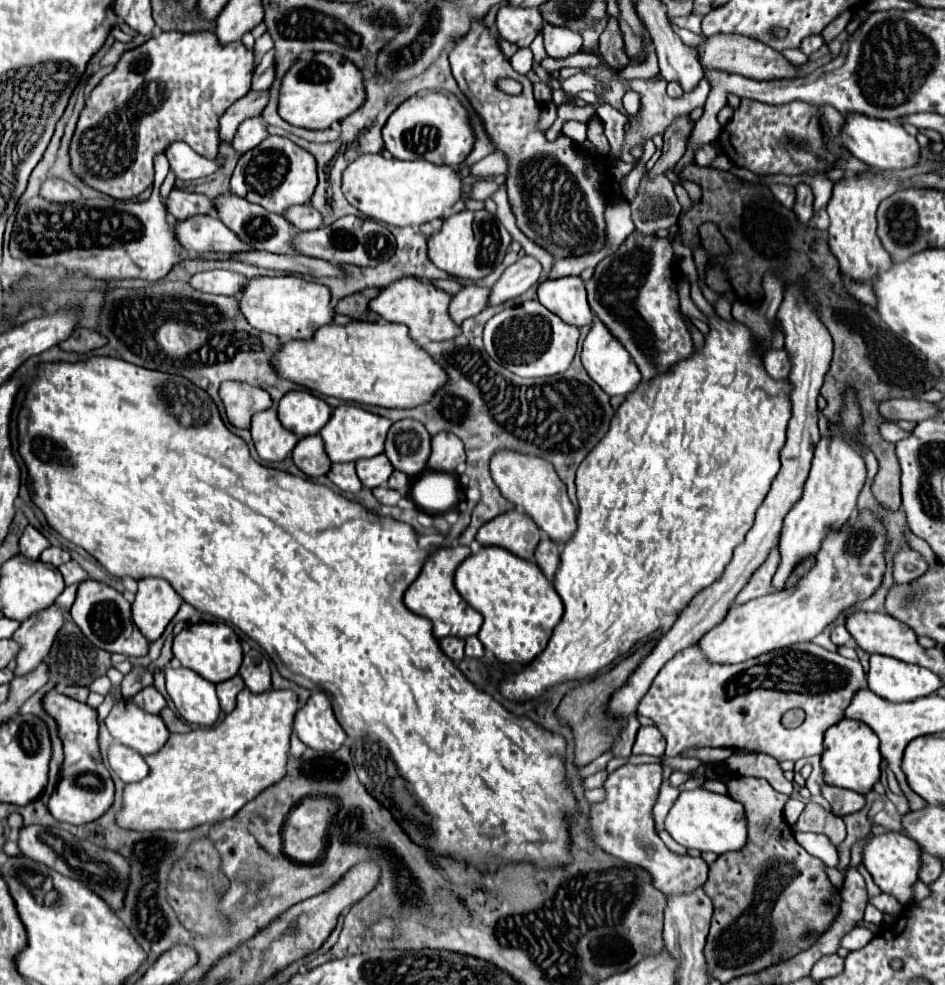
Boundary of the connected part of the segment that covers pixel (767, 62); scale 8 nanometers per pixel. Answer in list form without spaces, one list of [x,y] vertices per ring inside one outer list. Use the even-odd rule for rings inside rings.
[[[718,34],[718,36],[706,38],[704,44],[698,48],[698,52],[700,52],[700,62],[704,68],[726,70],[726,72],[742,74],[754,80],[776,80],[776,78],[796,78],[798,76],[798,68],[792,62],[788,62],[780,52],[752,38],[744,38],[740,34]],[[780,58],[782,58],[782,66],[780,66]]]

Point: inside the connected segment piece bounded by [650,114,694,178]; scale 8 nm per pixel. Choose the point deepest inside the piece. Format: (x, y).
(676, 134)

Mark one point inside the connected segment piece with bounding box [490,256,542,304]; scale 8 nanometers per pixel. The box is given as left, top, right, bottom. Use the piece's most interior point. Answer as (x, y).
(526, 271)

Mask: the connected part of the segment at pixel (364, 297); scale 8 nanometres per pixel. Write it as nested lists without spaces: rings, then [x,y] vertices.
[[[366,288],[362,292],[356,292],[348,298],[342,298],[338,300],[336,304],[336,312],[338,314],[346,314],[346,316],[352,316],[356,320],[368,320],[368,322],[382,322],[382,318],[372,312],[368,308],[368,302],[372,298],[376,298],[376,294],[380,294],[380,288]]]

